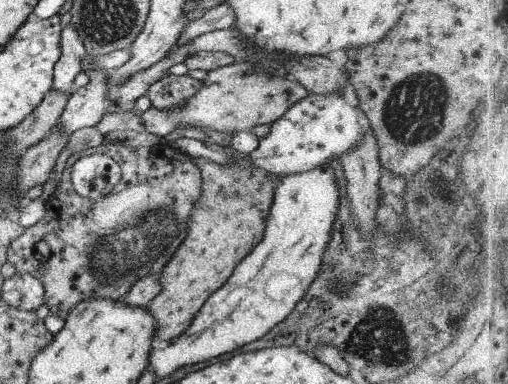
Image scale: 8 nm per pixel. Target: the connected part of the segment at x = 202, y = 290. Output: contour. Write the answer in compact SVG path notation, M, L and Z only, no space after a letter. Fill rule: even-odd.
M192 158L200 171L200 196L186 221L186 236L162 267L160 292L145 306L156 321L155 337L174 341L188 327L203 302L228 279L233 268L261 239L275 182L260 167L223 167L207 158Z

